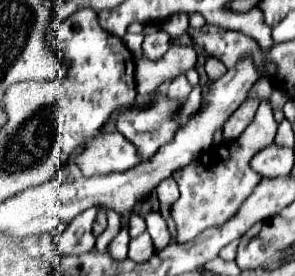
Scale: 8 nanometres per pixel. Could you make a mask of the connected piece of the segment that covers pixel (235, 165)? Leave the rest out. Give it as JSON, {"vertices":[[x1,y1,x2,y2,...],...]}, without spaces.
{"vertices":[[265,99,261,101,253,121,239,135,239,139,233,139,227,145,211,147,199,159,185,165,185,169,173,173,173,179,181,189,181,197,171,205,171,217,177,225,177,241,191,241,207,227,221,225,229,217,233,217,233,213,237,213,241,203,249,197,249,193,253,193,253,189,261,181,261,177,249,167,249,161,259,149,273,143,275,133,277,123,273,119,273,109]]}

